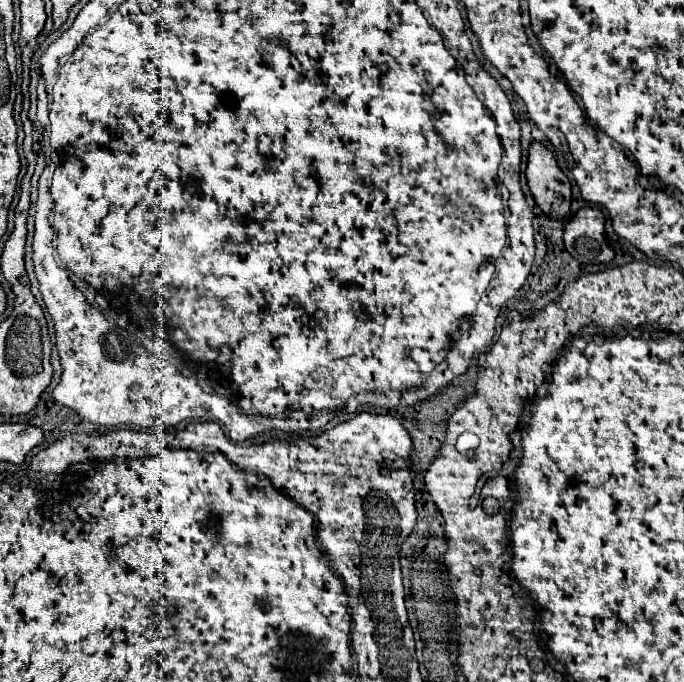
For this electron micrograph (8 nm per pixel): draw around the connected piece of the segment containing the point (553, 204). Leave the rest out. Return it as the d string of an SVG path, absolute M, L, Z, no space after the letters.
M541 143L531 145L525 175L537 207L541 207L549 219L565 221L569 217L571 183Z

